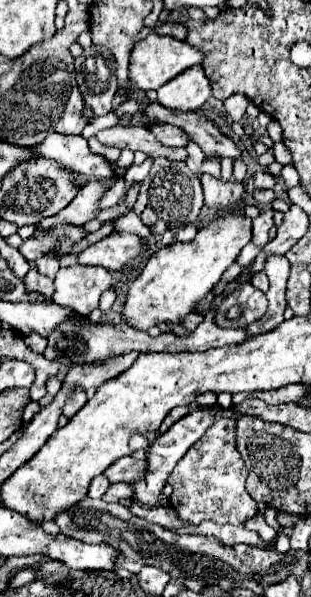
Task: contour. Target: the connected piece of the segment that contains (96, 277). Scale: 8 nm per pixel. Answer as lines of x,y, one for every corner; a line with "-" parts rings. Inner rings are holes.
72,265
62,267
54,279
56,293
52,301
60,307
72,307
80,315
90,315
98,307
98,299
112,287
112,277
102,267

